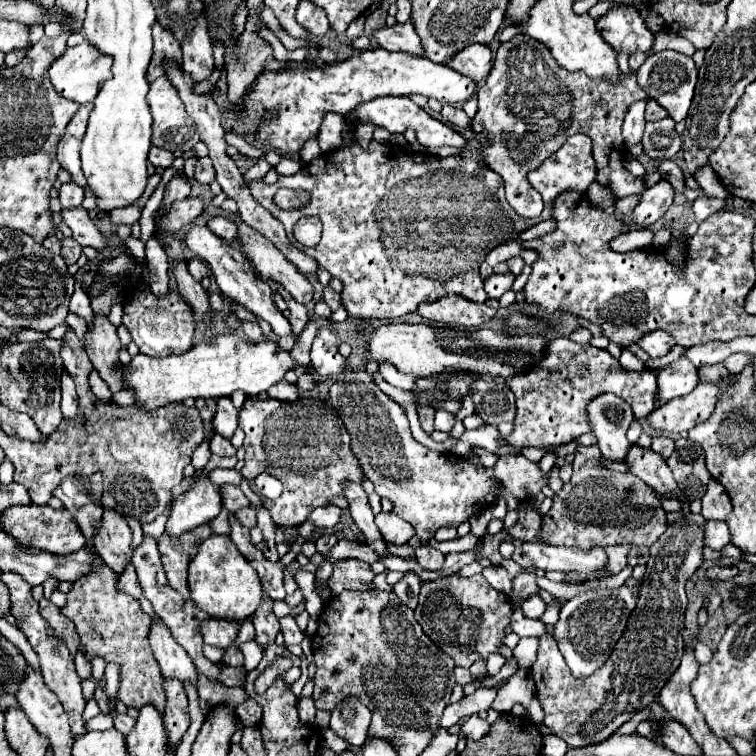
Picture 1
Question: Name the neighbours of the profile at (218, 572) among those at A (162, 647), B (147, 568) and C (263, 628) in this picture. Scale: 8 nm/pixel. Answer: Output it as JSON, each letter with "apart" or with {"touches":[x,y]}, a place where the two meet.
{"A":"apart","B":{"touches":[199,607]},"C":{"touches":[260,603]}}

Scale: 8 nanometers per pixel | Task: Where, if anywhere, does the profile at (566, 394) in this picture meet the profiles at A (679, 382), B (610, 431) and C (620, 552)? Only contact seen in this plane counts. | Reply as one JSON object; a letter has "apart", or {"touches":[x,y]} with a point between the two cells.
{"A":{"touches":[656,382]},"B":{"touches":[613,394]},"C":"apart"}

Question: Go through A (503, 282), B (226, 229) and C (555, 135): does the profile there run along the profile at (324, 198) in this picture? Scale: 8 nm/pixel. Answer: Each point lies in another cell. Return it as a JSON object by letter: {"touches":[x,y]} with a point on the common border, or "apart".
{"A":{"touches":[484,289]},"B":"apart","C":{"touches":[536,168]}}

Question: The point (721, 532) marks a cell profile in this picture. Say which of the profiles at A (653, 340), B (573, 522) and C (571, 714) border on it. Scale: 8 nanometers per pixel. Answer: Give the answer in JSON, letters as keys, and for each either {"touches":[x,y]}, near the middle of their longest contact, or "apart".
{"A":"apart","B":"apart","C":{"touches":[704,534]}}

